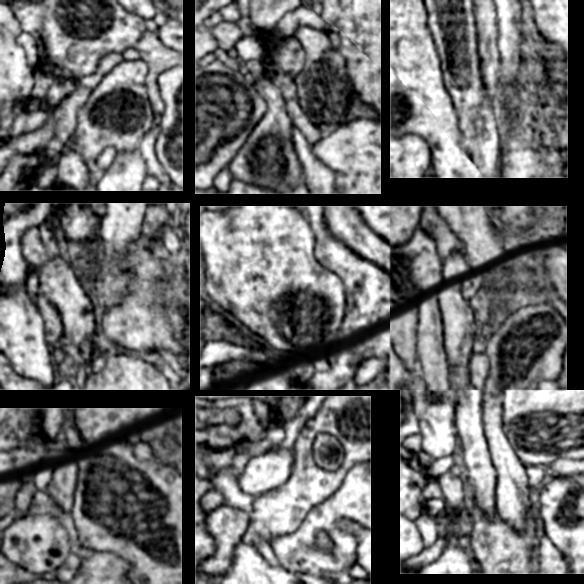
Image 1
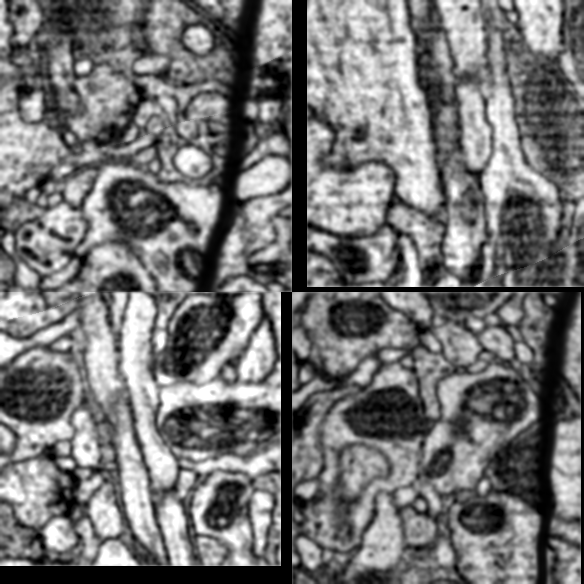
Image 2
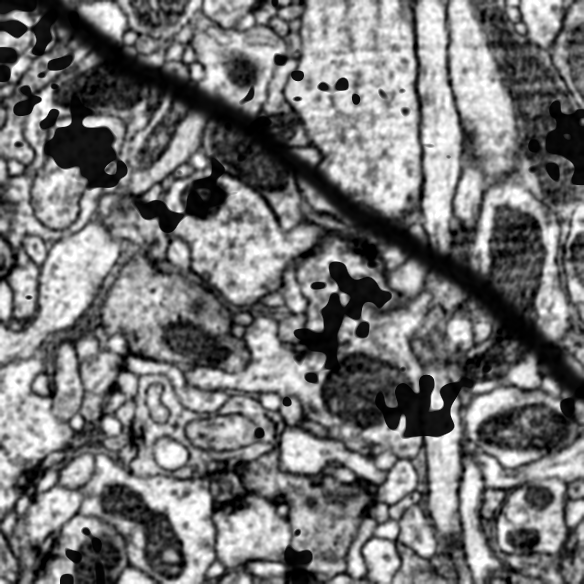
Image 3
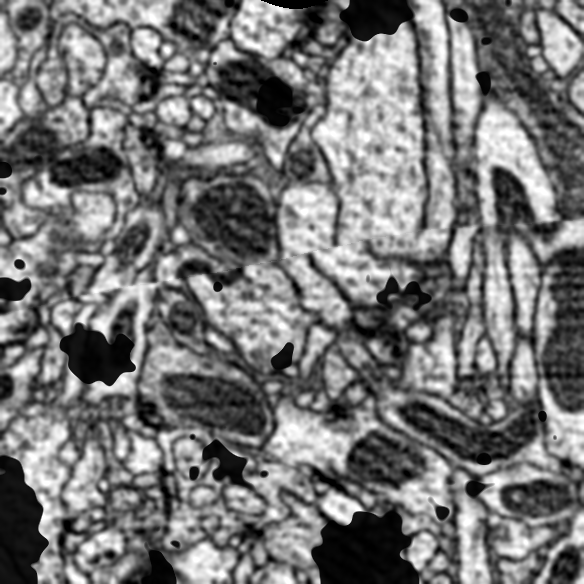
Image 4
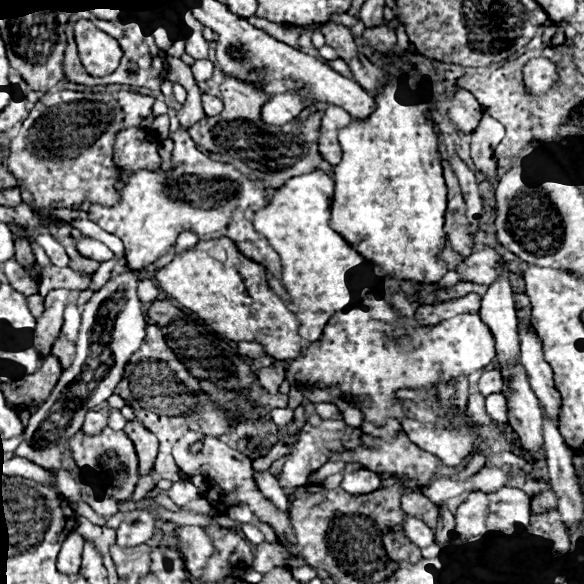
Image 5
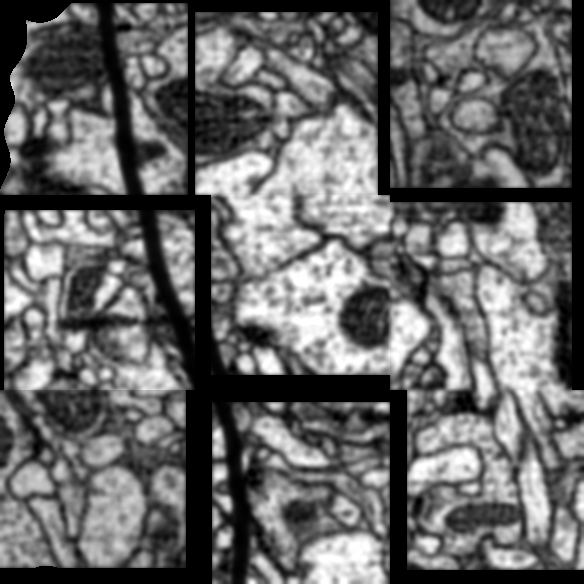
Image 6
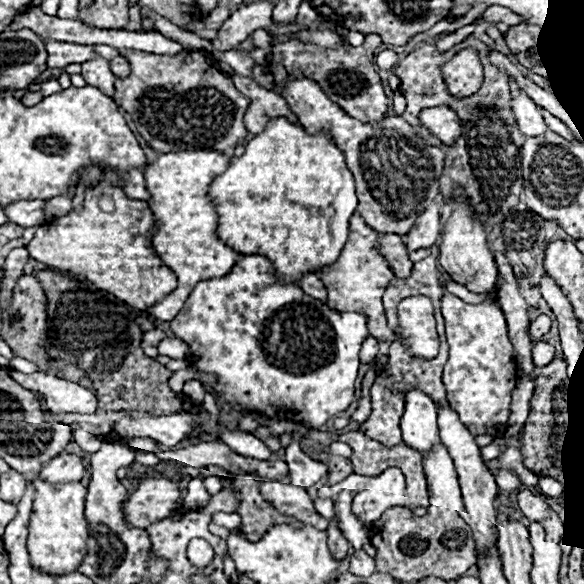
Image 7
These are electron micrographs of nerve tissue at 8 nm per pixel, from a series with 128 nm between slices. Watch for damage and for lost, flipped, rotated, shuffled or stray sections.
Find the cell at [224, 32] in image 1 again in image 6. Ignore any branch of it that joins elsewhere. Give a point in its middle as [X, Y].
[154, 68]

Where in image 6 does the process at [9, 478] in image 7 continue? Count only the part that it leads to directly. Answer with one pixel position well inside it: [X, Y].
[61, 471]

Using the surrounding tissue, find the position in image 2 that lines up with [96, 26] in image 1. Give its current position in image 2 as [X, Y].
[366, 333]

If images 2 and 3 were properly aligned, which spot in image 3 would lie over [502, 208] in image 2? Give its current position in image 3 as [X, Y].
[494, 232]

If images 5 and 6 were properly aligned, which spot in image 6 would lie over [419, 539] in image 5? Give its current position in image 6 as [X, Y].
[363, 520]

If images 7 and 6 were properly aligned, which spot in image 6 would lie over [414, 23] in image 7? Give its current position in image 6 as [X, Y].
[456, 12]

